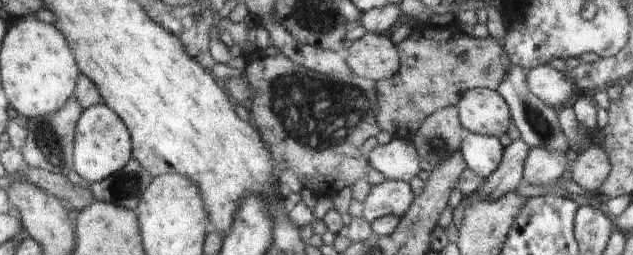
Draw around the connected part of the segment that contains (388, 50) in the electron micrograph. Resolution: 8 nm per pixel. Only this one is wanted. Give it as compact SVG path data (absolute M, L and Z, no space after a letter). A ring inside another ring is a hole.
M367 32L362 38L347 43L345 48L347 63L351 70L361 78L379 82L392 78L401 67L398 52L390 37Z

